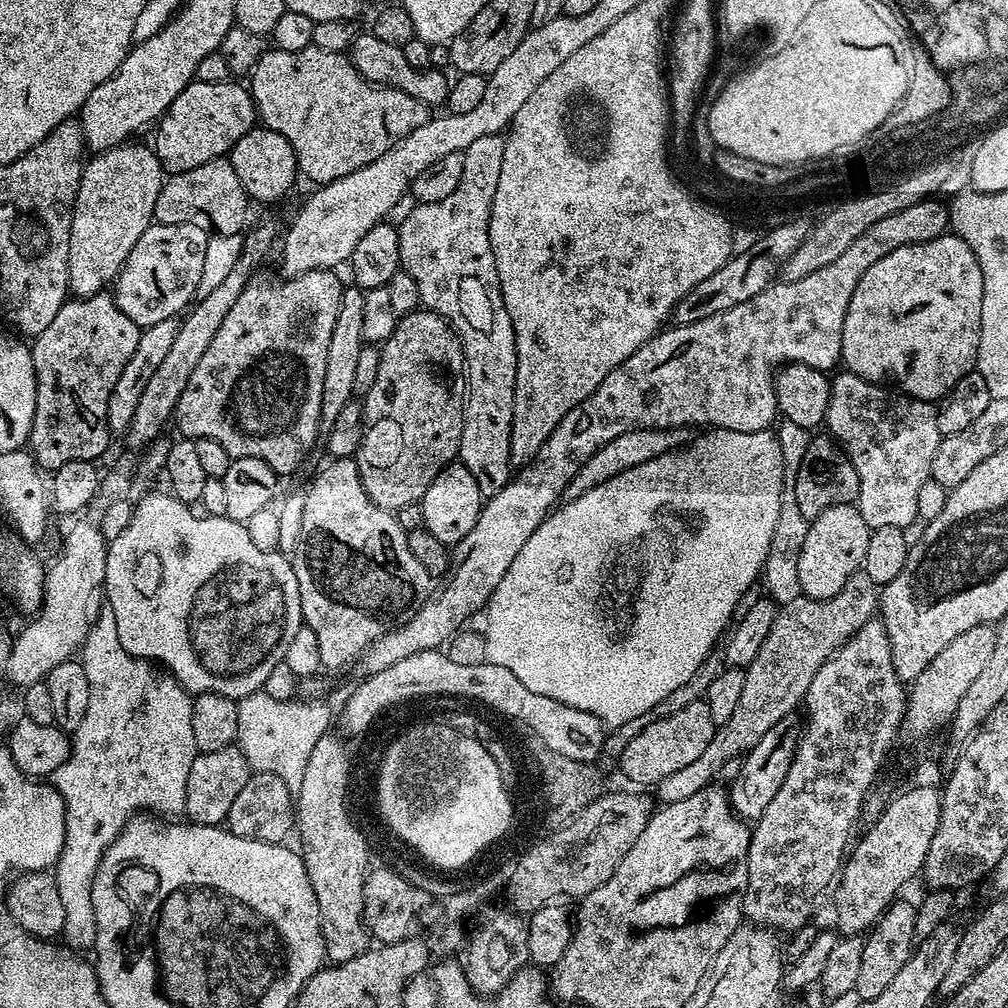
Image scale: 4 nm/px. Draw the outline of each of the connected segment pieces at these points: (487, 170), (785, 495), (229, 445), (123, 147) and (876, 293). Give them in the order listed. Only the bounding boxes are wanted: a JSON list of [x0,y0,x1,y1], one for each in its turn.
[[398,134,516,498],[762,419,812,606],[174,268,345,474],[68,142,166,297],[840,234,984,402]]

